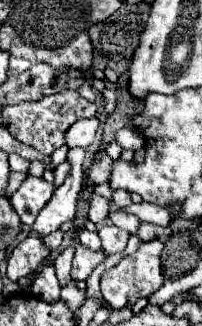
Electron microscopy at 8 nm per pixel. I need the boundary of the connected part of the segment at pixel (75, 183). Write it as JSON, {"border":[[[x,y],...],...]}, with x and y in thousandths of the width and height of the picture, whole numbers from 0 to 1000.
{"border":[[[366,451],[337,457],[327,494],[347,500],[347,531],[317,555],[317,567],[297,567],[267,592],[257,610],[238,617],[238,629],[198,647],[198,660],[178,666],[158,702],[228,721],[248,709],[297,702],[297,690],[317,678],[366,672],[376,660],[376,617],[386,617],[386,592],[406,580],[406,543],[416,543],[416,457],[406,451]]]}

